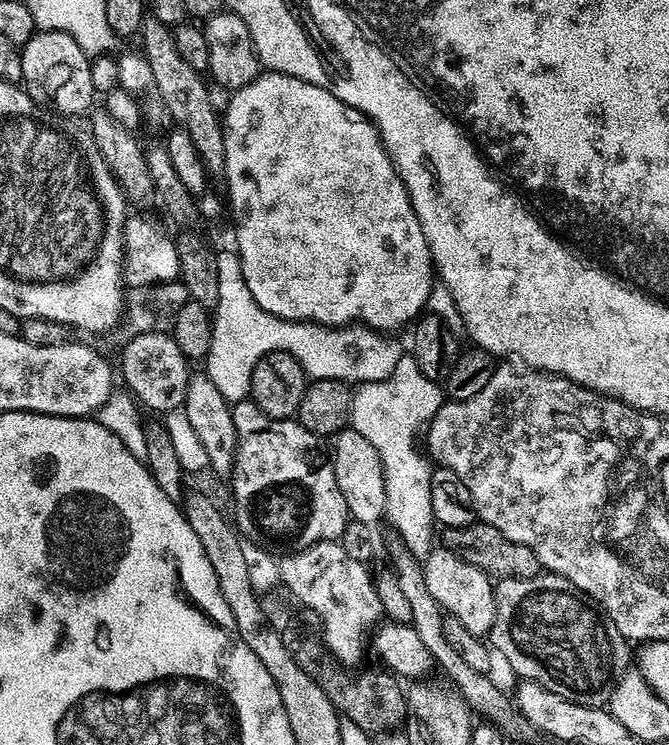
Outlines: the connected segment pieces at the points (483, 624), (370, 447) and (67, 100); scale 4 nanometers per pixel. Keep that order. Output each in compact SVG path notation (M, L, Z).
M443 546L433 547L432 553L422 563L426 586L440 609L447 615L458 618L458 622L462 622L462 626L466 626L470 634L481 638L487 637L492 631L496 617L496 590L493 577L478 570L478 566L470 566L470 562L458 558L458 554Z
M351 426L344 428L331 437L330 459L338 490L342 490L342 498L346 498L349 517L358 522L380 524L386 516L386 478L382 458L378 458L378 447L368 436L371 435Z
M38 30L21 47L20 53L22 87L41 108L47 108L64 118L80 118L76 116L82 115L84 111L87 113L93 107L92 98L97 95L91 84L93 61L84 53L82 46L70 38L70 34Z

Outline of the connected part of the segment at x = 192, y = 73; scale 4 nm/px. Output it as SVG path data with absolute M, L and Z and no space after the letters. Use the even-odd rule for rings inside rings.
M145 15L138 40L144 43L142 54L150 62L150 70L154 73L154 86L158 86L158 94L162 94L162 102L169 117L180 123L177 125L183 132L190 134L190 142L194 142L194 150L198 150L198 158L202 158L202 166L208 171L209 177L223 177L226 170L224 126L221 113L211 106L209 81L201 72L194 70L194 66L189 66L182 59L182 54L178 54L178 46L174 46L172 28L158 22L158 18Z

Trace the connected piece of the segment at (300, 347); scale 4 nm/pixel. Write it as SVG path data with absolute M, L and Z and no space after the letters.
M217 251L218 262L218 302L212 317L212 341L206 357L206 375L214 386L218 386L218 394L229 402L245 399L250 390L250 378L254 366L260 357L267 352L288 352L304 368L305 377L312 380L342 380L349 385L356 386L384 380L394 374L394 366L398 366L402 355L400 344L391 340L391 335L367 326L329 326L327 324L313 324L302 320L283 320L258 306L250 294L240 269L240 257L235 251Z

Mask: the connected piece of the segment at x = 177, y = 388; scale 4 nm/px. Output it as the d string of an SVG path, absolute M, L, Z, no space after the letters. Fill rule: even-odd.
M153 330L127 341L122 349L124 353L120 356L120 368L118 364L119 375L120 372L124 375L124 380L128 383L125 384L127 391L145 409L148 407L152 412L165 414L183 405L190 379L190 361L182 354L182 350L178 350L178 342L174 342L171 334Z

